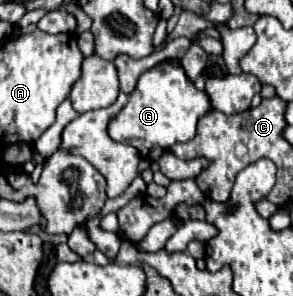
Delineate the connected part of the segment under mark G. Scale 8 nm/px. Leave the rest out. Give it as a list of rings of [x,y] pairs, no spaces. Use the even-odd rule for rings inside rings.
[[[162,61],[150,71],[142,73],[136,89],[130,93],[124,109],[110,119],[108,135],[114,141],[132,145],[146,161],[156,161],[174,143],[190,141],[196,133],[198,119],[210,111],[210,99],[204,91],[198,91],[184,75],[182,65],[176,61]]]

